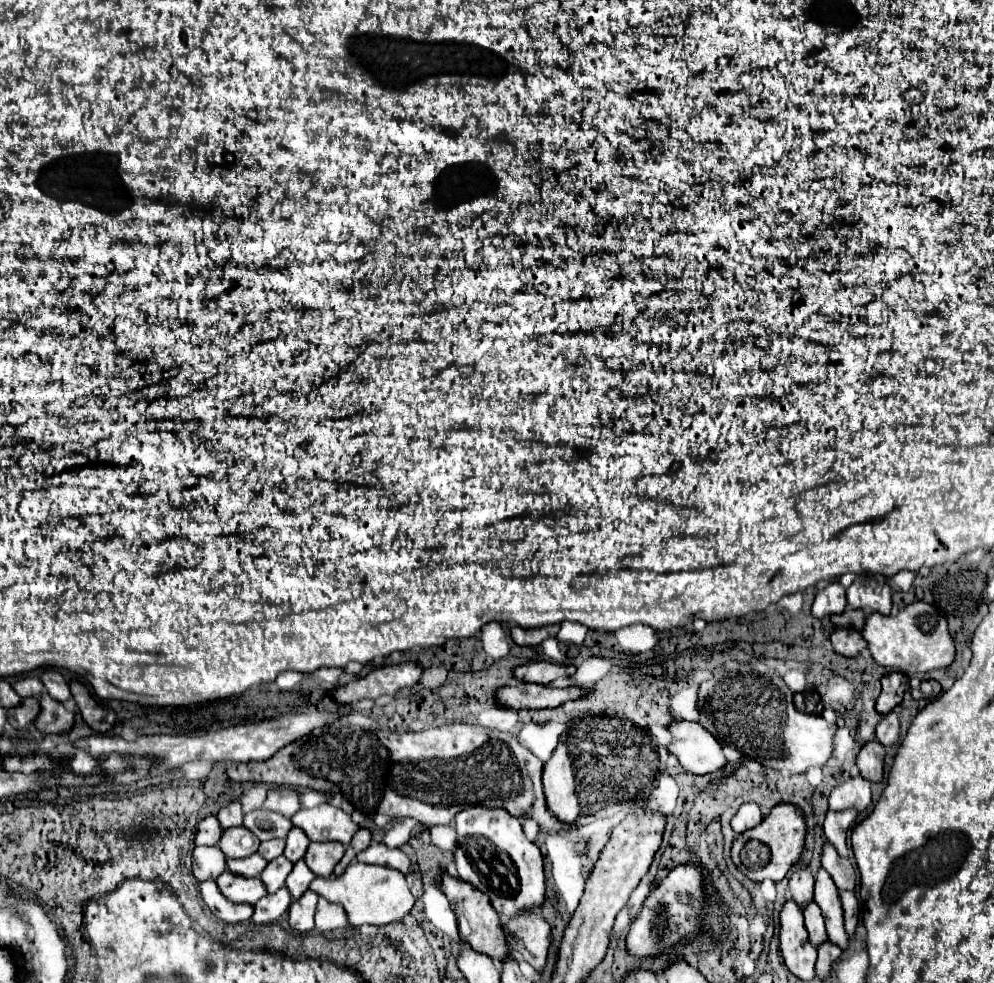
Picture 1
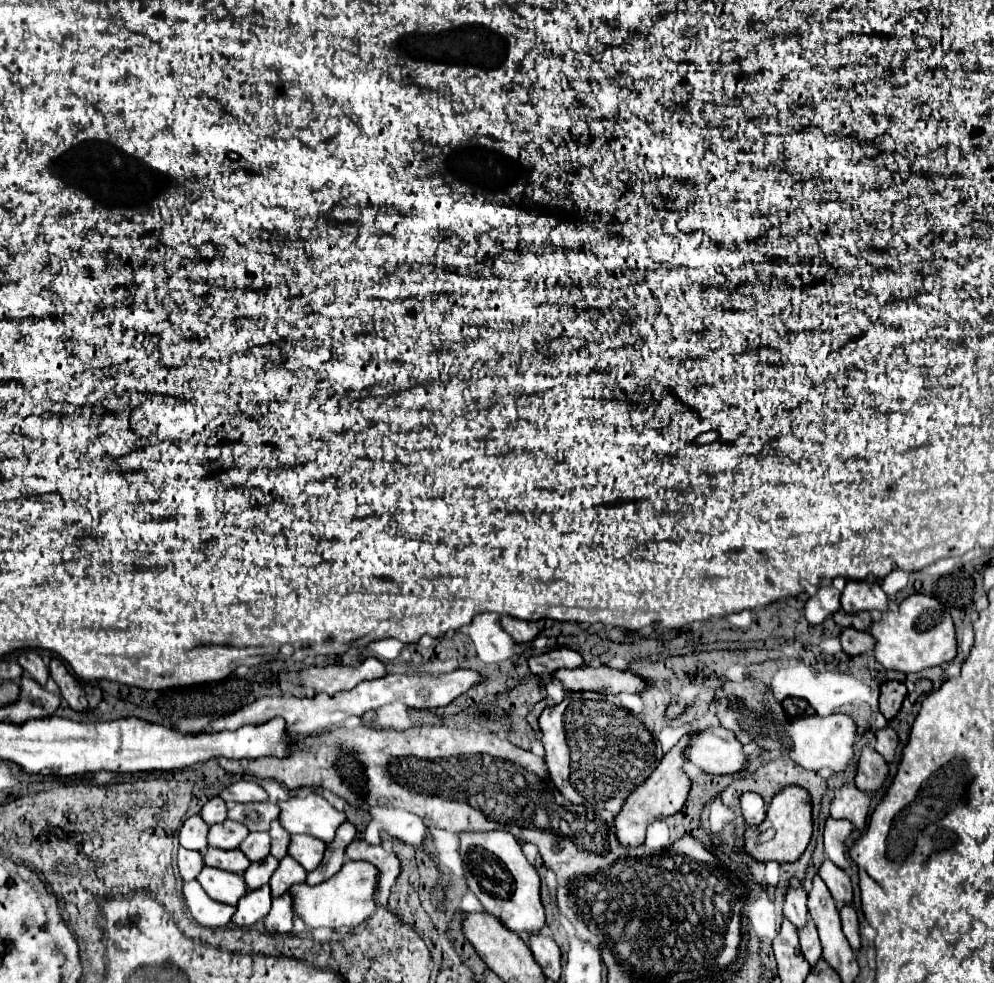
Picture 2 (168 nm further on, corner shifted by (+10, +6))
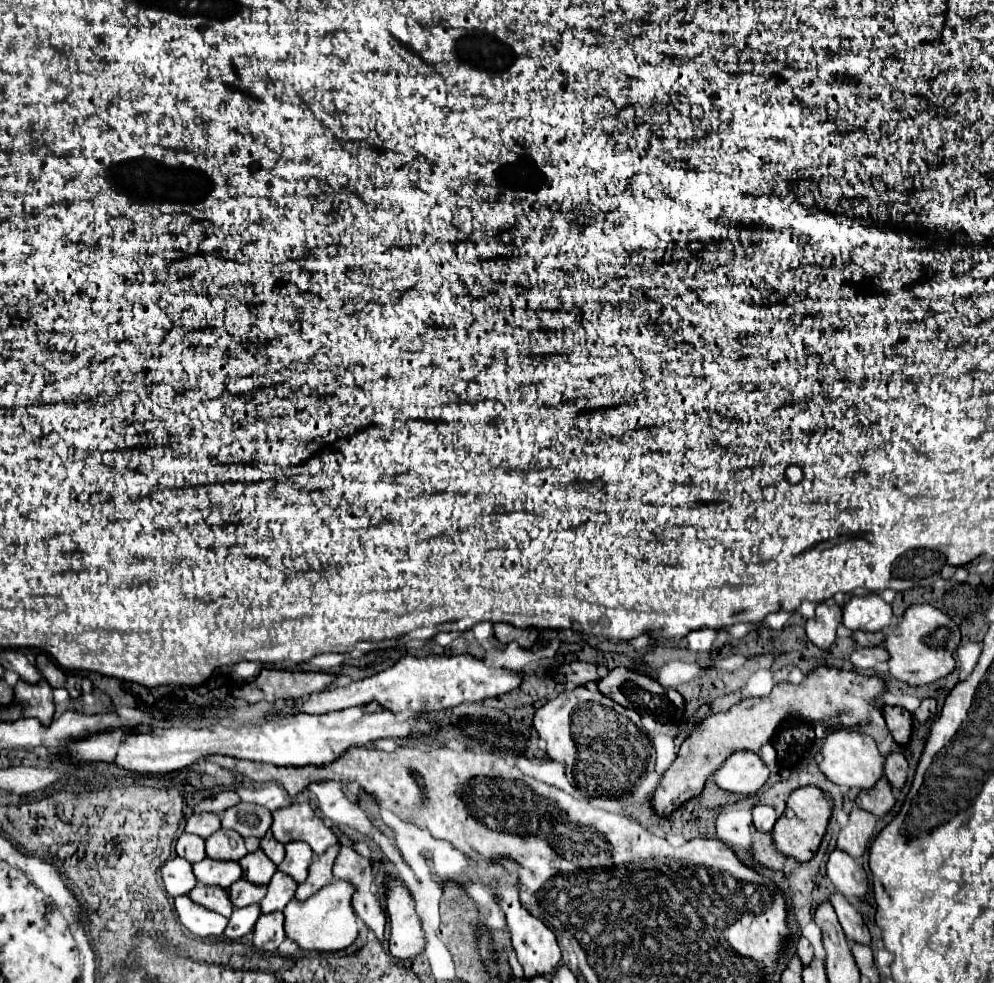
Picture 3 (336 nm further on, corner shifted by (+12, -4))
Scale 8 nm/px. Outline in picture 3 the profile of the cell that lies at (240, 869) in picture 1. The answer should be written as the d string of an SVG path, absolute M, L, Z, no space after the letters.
M210 858L196 862L194 874L196 874L198 882L202 882L202 884L212 884L212 886L222 886L222 888L230 888L230 884L234 884L236 880L242 878L242 870L240 870L238 862L232 862L232 860L214 862Z

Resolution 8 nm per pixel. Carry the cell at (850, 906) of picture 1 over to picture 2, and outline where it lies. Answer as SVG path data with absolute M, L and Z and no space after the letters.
M844 906L840 910L840 918L842 918L842 930L844 930L844 934L846 934L852 950L858 952L860 946L862 946L862 942L860 942L860 926L858 926L858 914L856 914L856 910L850 908L850 906Z

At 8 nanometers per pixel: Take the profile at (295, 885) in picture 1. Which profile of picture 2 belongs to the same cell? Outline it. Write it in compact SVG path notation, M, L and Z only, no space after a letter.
M284 856L268 884L270 884L272 896L276 898L276 896L282 896L284 892L288 892L294 884L300 884L304 880L306 880L306 870L294 858Z

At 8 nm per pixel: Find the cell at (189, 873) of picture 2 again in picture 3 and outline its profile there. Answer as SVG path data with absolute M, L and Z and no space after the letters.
M172 858L164 864L162 880L164 880L166 892L172 898L188 894L196 886L196 876L192 872L192 864L182 858Z

